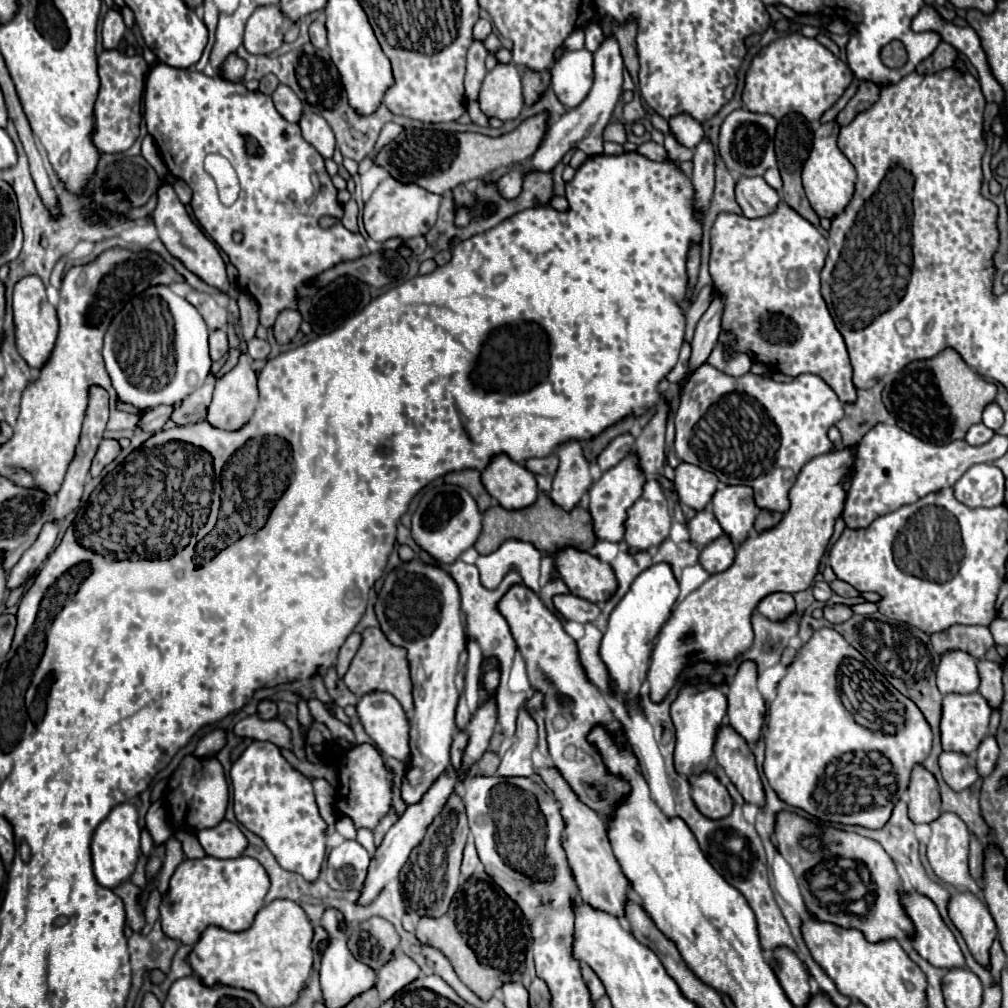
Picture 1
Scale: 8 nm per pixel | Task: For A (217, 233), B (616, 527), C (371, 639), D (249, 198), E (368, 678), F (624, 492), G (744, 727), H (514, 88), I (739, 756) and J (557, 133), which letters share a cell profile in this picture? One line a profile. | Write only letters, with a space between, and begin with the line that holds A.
A D
B F
C E
G
H
I
J

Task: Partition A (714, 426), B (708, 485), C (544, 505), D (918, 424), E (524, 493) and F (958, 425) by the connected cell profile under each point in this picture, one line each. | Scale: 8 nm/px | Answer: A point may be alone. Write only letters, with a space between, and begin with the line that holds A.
A
B
C
D F
E

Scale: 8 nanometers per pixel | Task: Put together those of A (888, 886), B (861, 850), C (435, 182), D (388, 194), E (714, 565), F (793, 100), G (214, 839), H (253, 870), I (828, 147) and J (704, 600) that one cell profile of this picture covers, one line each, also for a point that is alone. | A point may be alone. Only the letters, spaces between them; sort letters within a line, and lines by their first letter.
A B
C
D
E
F
G
H
I
J

